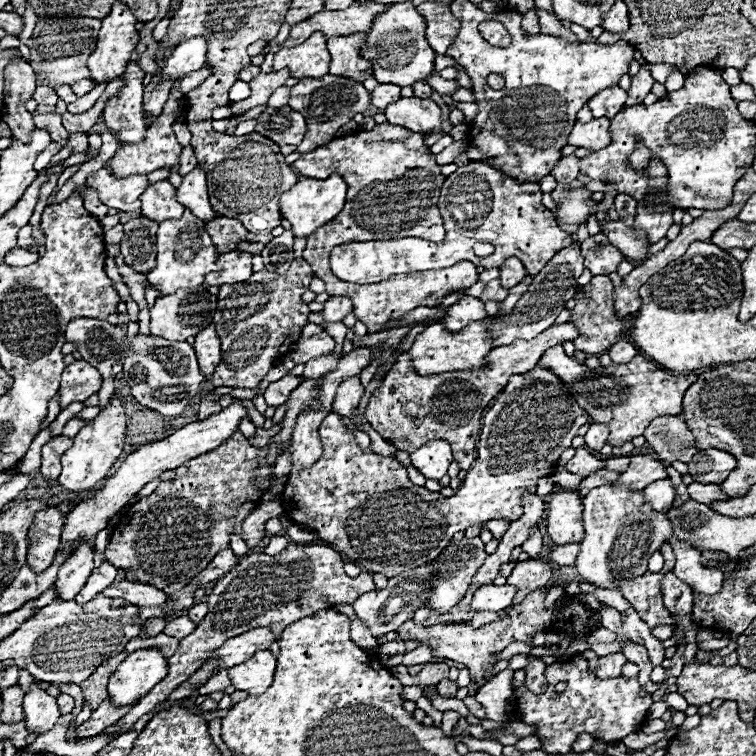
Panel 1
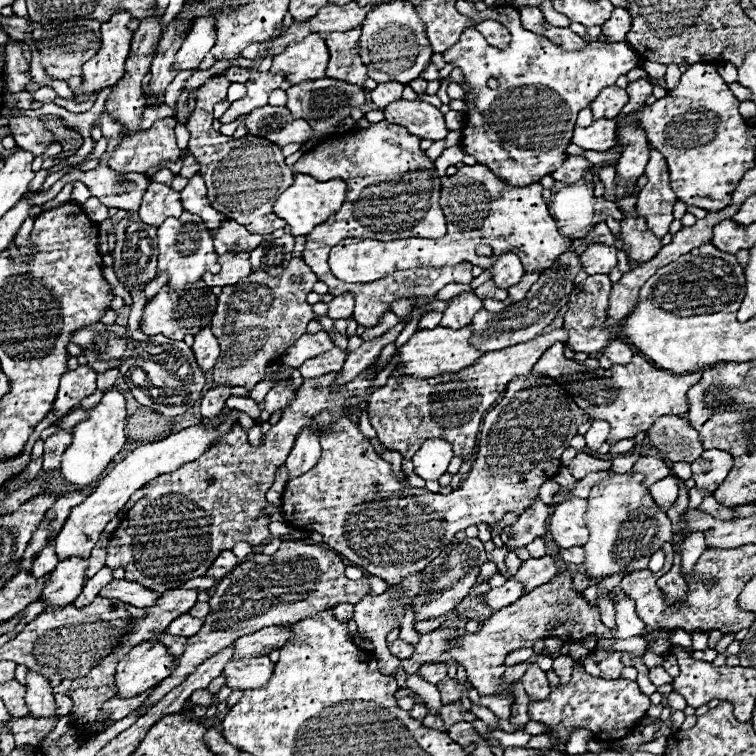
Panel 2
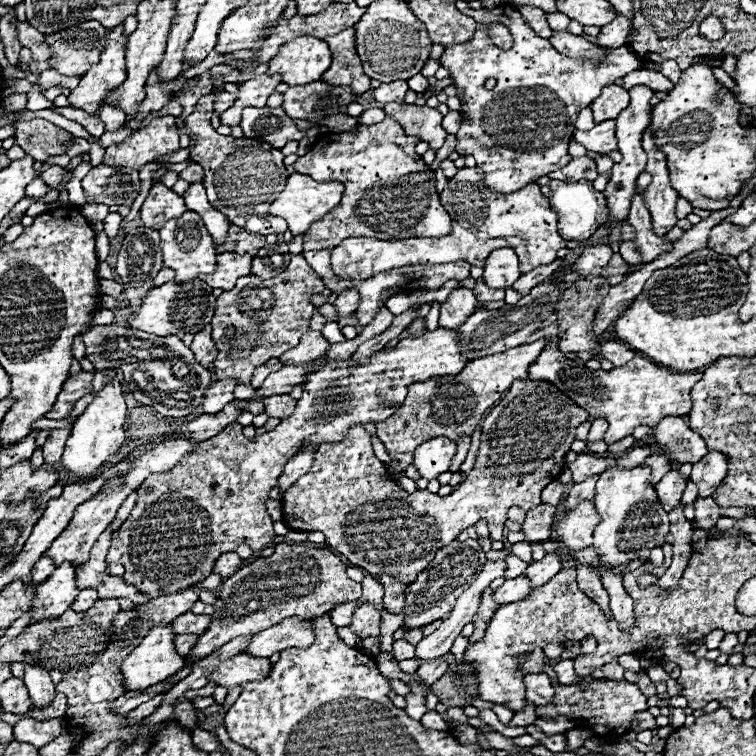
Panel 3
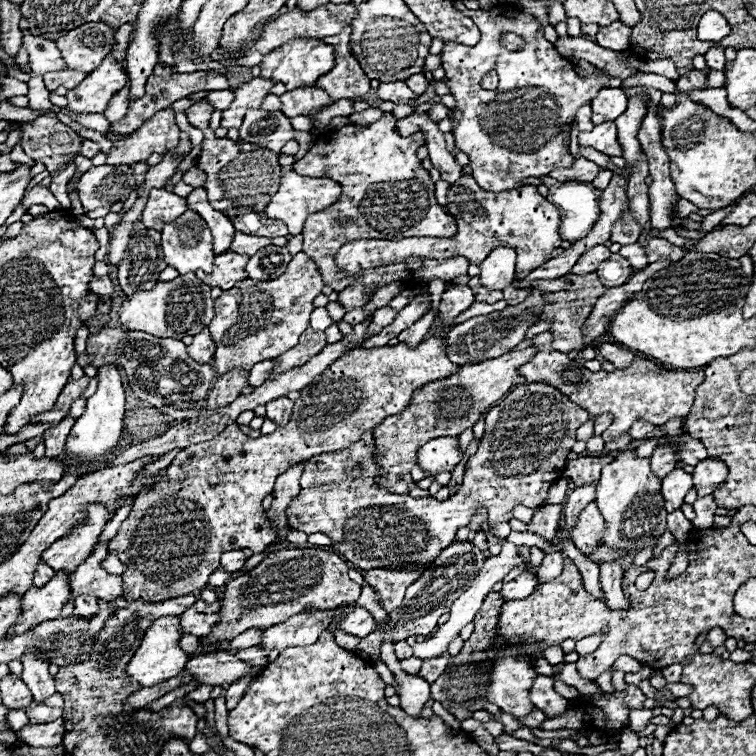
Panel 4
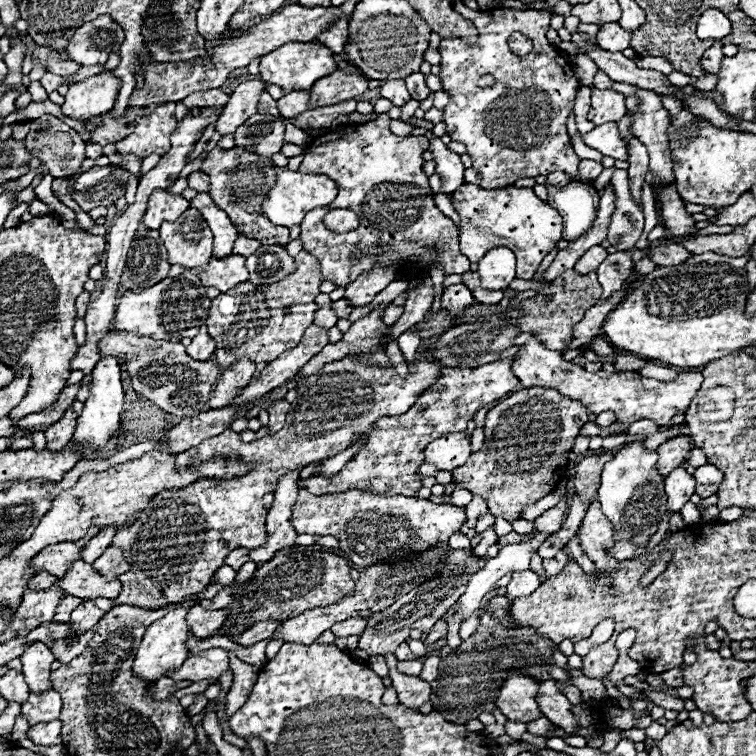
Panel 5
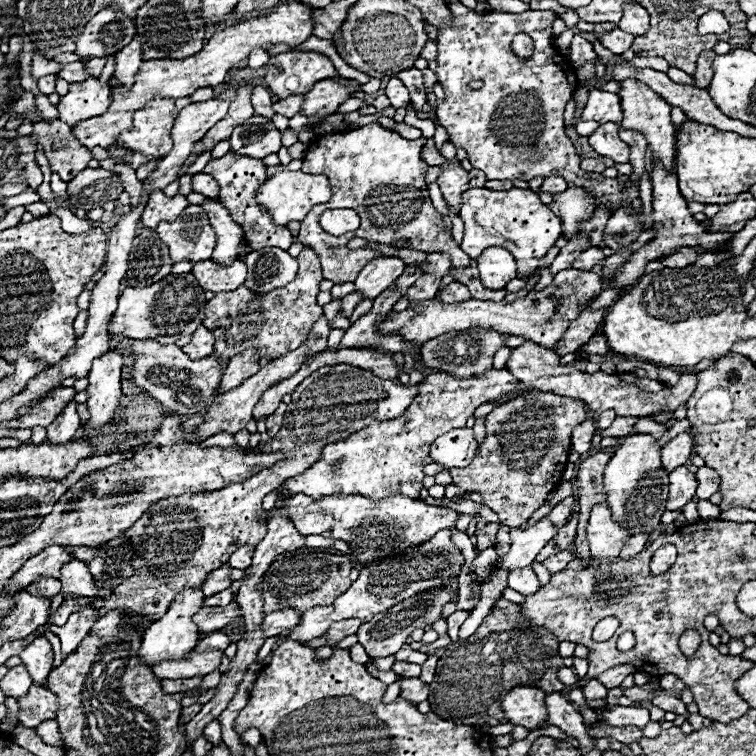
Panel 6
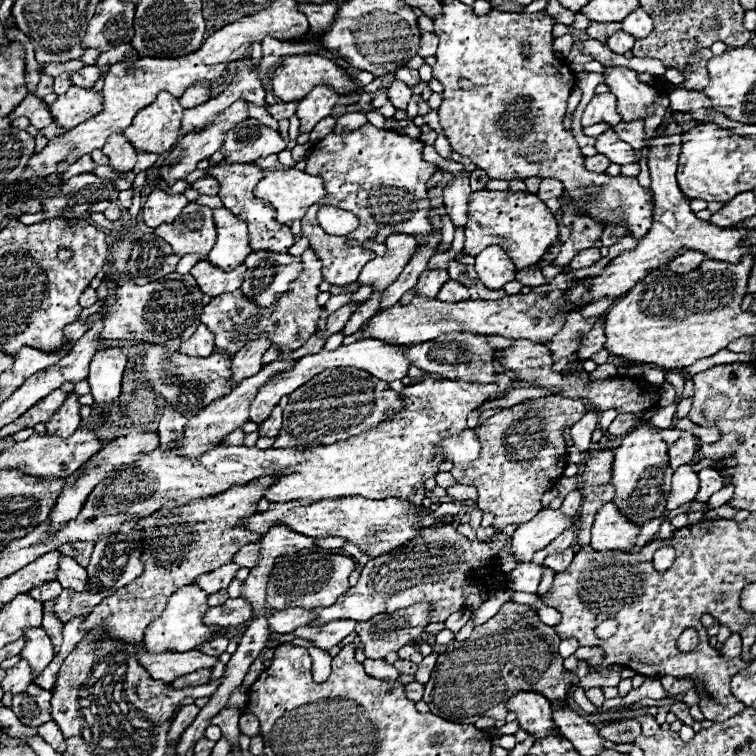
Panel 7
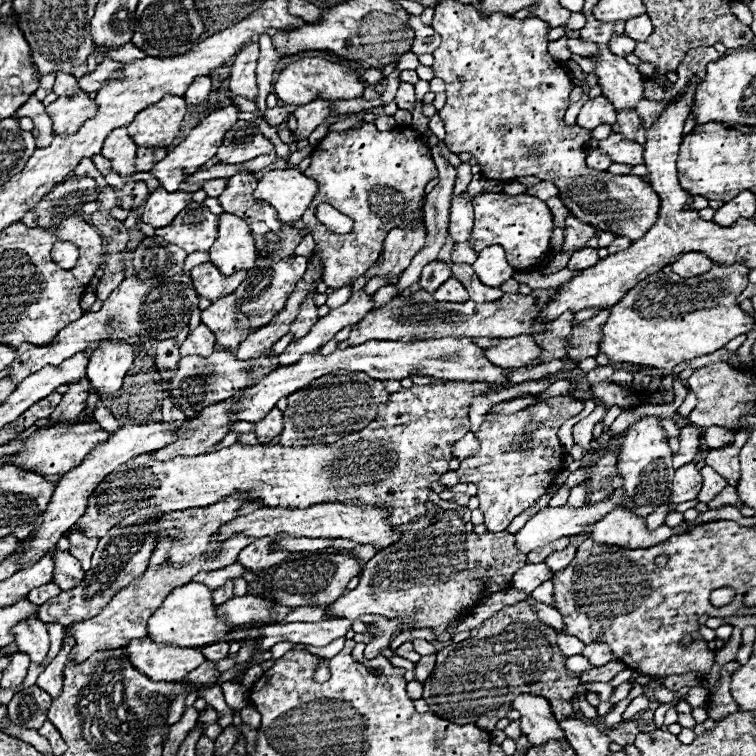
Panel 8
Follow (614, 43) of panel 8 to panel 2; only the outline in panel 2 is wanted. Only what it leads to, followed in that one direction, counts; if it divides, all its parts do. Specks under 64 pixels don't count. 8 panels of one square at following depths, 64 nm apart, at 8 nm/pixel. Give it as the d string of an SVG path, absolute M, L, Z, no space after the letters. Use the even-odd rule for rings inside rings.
M614 8L612 18L602 24L602 34L606 36L606 42L622 42L626 32L630 32L632 18L624 8Z

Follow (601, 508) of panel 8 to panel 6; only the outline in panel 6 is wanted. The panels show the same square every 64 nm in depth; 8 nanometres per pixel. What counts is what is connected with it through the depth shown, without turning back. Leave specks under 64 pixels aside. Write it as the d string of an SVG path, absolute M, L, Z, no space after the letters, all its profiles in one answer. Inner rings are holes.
M542 518L528 528L514 528L510 530L510 534L512 534L510 552L494 564L496 568L514 570L514 568L530 566L536 554L540 552L540 548L546 546L546 542L558 534L558 528L554 528L552 520Z

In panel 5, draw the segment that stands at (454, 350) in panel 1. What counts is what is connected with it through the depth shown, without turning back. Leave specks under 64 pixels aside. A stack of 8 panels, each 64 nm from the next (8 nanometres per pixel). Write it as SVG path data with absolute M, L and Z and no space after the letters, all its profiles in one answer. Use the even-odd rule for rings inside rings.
M384 350L358 354L350 360L342 358L334 364L326 364L322 372L308 376L306 382L296 388L296 400L292 402L286 424L280 432L260 440L242 442L240 434L226 430L188 452L178 454L178 466L204 462L212 456L236 456L244 462L258 464L246 476L222 484L214 484L214 480L198 480L178 492L160 492L150 500L148 508L138 514L134 524L116 532L112 546L124 550L130 572L120 576L122 590L118 598L114 598L114 604L134 604L146 610L176 604L188 594L202 592L234 548L244 546L254 550L262 546L268 538L268 512L262 506L262 496L274 492L278 480L286 472L300 472L306 464L334 456L362 432L372 428L382 416L400 416L414 404L418 392L424 392L426 386L438 380L438 372L442 370L438 362L428 360L428 352L410 362L408 368L416 368L416 372L400 378ZM368 360L376 360L382 368L368 366Z

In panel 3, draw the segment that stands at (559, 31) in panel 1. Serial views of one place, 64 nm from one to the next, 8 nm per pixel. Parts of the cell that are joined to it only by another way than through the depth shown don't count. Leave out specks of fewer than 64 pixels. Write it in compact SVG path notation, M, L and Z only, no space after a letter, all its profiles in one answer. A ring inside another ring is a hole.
M554 32L550 42L554 48L558 48L558 52L566 56L582 56L586 60L602 60L602 56L606 56L606 48L600 48L598 44L592 44L582 36L574 36L570 32Z

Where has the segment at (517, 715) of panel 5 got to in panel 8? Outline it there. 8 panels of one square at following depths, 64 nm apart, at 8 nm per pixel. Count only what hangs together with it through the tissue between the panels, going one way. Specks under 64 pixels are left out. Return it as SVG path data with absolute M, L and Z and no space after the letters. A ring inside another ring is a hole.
M518 696L512 702L512 708L516 708L522 718L520 718L520 730L522 734L528 738L530 746L538 746L538 744L546 744L546 740L564 740L566 736L562 736L562 728L558 728L558 720L552 714L552 708L548 704L546 698L542 696Z

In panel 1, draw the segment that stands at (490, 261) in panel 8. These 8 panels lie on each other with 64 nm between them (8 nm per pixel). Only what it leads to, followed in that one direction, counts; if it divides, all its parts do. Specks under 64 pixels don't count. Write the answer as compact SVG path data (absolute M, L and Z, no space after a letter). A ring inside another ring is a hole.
M506 258L504 264L500 266L500 284L504 288L512 288L516 284L522 282L522 278L526 276L526 268L518 258Z

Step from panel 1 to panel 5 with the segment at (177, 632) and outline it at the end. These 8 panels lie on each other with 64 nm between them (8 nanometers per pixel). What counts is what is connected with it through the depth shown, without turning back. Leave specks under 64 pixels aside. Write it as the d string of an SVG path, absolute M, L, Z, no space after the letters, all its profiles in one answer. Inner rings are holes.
M194 606L190 608L186 622L196 638L208 638L214 634L214 630L218 630L224 624L228 614L228 610L206 610L202 606Z

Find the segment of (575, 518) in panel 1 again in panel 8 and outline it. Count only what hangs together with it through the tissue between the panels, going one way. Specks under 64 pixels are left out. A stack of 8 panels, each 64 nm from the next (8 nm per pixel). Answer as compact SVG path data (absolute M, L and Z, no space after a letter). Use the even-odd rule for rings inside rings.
M616 508L600 522L592 524L590 536L602 544L624 548L650 548L654 544L660 544L662 540L668 540L672 536L672 528L660 526L658 530L650 532L646 528L646 518L640 518L628 508Z

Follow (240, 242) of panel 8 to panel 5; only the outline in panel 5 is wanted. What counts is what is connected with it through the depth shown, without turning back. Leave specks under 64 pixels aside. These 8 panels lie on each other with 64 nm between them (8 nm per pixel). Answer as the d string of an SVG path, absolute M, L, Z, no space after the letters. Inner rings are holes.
M198 192L198 196L190 200L190 204L192 208L198 208L202 212L214 234L214 256L230 256L234 248L234 240L240 236L240 232L230 222L228 214L220 210L206 192Z

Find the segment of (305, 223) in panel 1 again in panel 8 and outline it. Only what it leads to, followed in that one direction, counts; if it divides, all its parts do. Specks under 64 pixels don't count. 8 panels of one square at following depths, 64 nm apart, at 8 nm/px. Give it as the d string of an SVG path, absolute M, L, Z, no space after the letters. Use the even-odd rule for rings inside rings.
M286 168L270 170L258 178L254 198L272 204L278 210L282 222L296 222L302 218L316 192L316 180L304 176L296 168Z

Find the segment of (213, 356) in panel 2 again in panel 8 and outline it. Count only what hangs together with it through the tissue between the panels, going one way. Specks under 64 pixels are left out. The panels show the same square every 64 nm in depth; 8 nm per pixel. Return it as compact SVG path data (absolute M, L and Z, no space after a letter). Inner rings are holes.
M200 324L196 330L188 334L188 338L180 346L180 356L210 356L214 348L214 334Z

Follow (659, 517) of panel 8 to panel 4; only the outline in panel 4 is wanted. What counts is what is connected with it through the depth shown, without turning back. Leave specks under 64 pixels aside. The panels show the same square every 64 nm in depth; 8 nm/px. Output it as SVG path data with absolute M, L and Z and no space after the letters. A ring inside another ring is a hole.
M600 546L600 548L598 548L598 550L596 550L596 552L594 552L594 554L590 554L590 556L588 556L588 558L590 558L590 560L594 560L594 562L598 562L598 561L612 561L620 559L621 557L623 557L626 554L626 552L624 552L621 549L618 550L613 550L607 546Z

